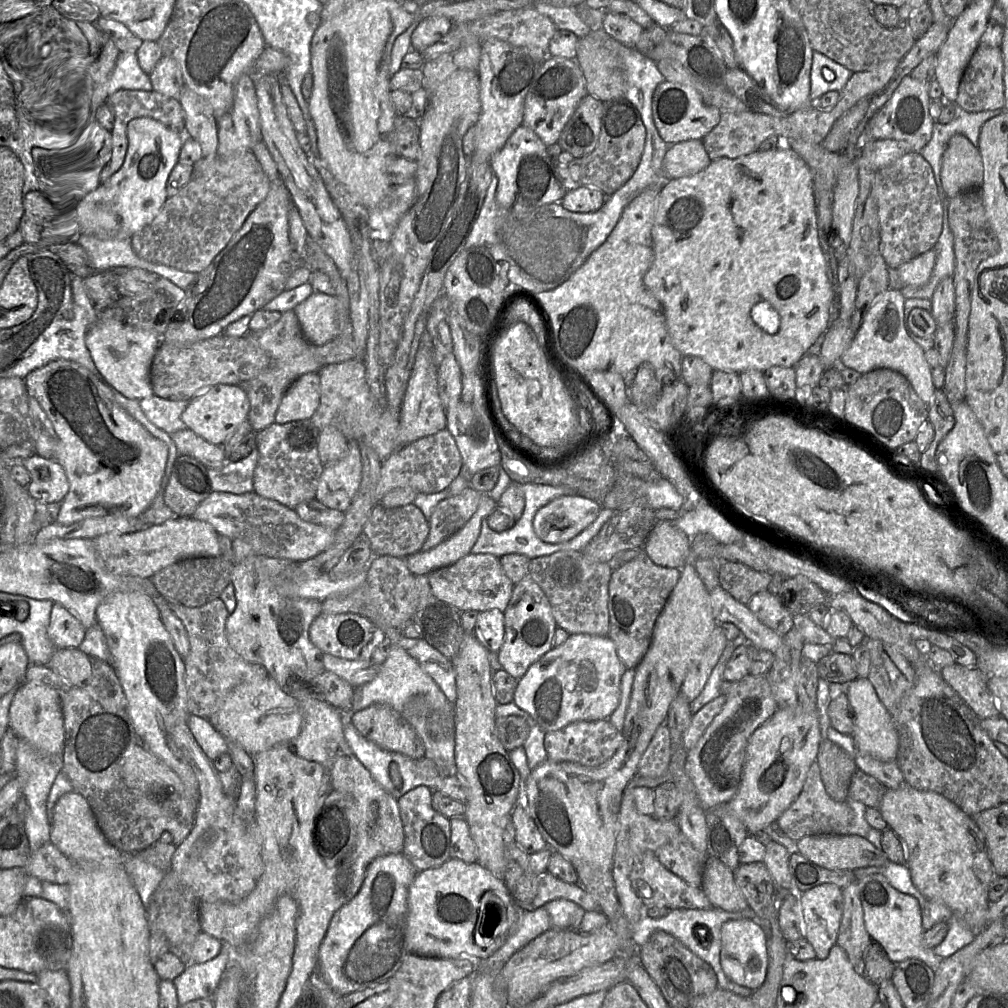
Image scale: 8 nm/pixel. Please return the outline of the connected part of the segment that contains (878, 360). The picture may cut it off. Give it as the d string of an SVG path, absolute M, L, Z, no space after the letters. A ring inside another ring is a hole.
M888 288L880 293L864 314L852 342L840 358L839 366L860 374L882 368L894 370L909 381L918 397L928 405L936 389L925 360L925 351L911 339L905 328L904 302L898 290Z

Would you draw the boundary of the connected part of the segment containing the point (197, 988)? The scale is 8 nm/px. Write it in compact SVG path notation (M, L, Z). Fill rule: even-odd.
M223 944L214 959L186 965L183 973L172 981L177 991L179 1006L196 999L212 999L230 959L231 946Z

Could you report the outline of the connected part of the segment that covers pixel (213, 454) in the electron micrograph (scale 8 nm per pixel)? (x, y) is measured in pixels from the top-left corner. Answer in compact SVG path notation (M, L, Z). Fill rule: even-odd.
M190 429L170 435L180 455L190 456L207 468L219 469L227 462L222 445L215 445L198 436Z

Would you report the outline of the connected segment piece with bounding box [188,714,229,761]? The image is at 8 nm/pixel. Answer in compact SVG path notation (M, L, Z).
M191 714L188 718L189 729L209 760L229 752L228 741L206 719Z

